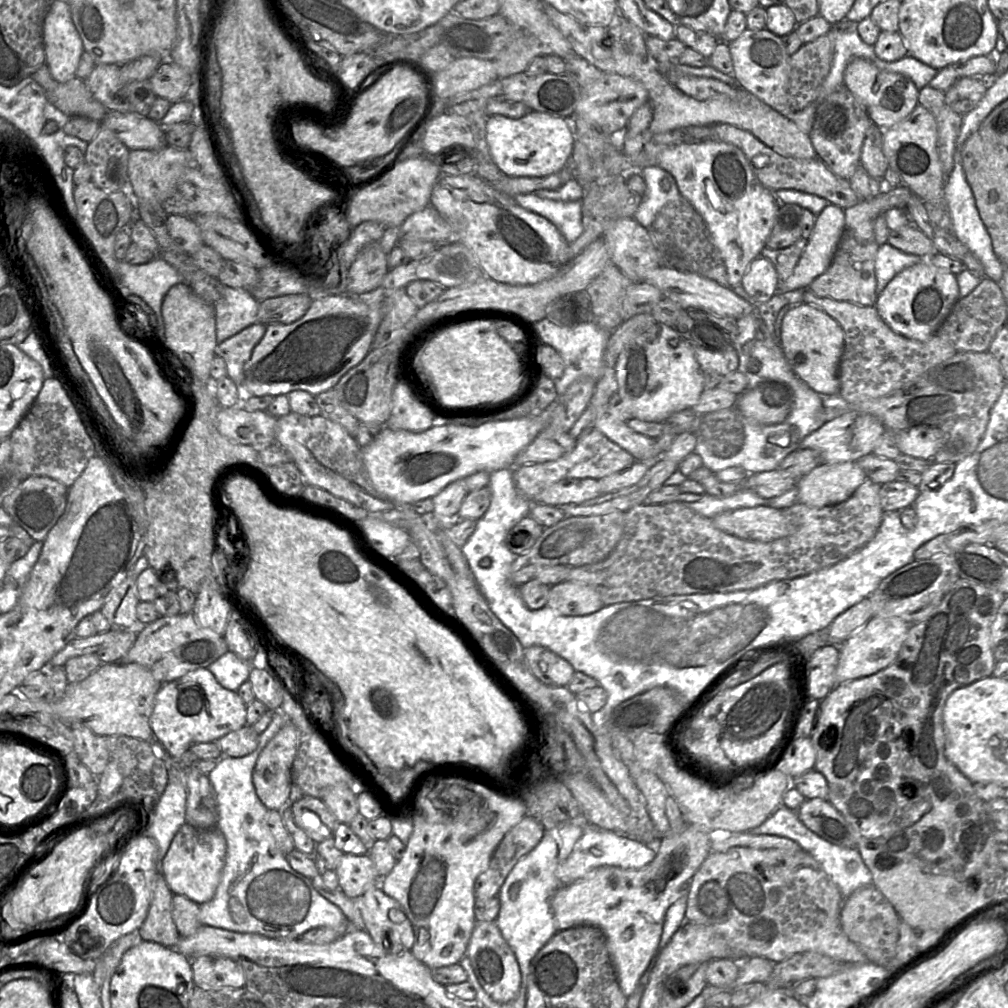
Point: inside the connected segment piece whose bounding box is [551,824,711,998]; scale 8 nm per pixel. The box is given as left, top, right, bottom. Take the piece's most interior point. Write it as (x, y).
(629, 905)

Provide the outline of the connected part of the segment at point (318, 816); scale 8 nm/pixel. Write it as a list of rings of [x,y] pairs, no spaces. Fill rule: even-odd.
[[[299,794],[290,808],[296,824],[315,843],[333,838],[339,822],[321,799]]]

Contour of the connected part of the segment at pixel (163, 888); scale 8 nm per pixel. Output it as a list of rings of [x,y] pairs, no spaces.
[[[162,873],[156,874],[153,897],[147,916],[138,929],[143,941],[150,941],[174,948],[179,941],[179,933],[172,918],[173,893]]]

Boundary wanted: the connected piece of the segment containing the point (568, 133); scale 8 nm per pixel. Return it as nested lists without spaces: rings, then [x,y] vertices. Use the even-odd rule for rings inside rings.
[[[535,111],[519,119],[489,117],[486,138],[494,163],[509,177],[545,177],[558,173],[568,165],[575,140],[569,120]]]

